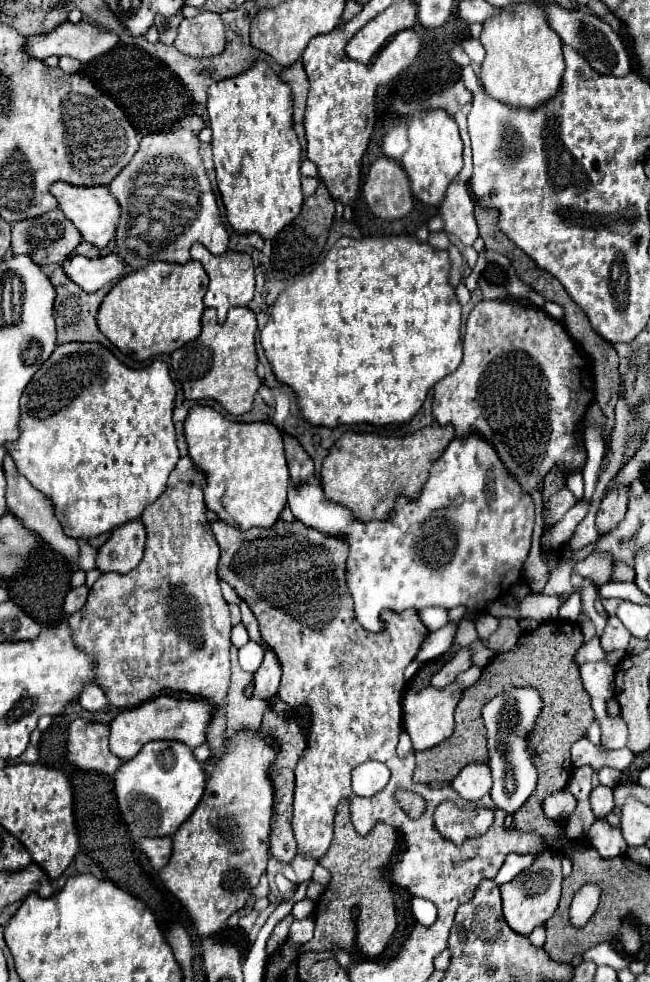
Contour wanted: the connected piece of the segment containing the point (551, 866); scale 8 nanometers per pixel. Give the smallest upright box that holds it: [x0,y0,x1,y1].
[501,850,563,936]

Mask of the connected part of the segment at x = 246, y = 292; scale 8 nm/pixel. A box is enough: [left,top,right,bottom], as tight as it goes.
[191,244,255,322]

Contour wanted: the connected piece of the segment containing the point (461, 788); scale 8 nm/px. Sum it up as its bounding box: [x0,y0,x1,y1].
[451,764,491,802]

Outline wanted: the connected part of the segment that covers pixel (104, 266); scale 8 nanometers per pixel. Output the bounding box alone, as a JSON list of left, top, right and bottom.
[63,254,127,292]

